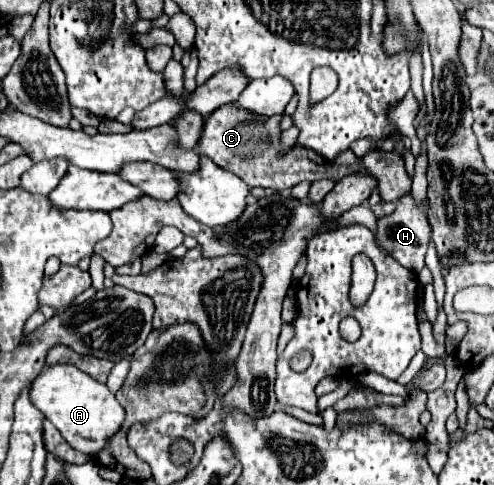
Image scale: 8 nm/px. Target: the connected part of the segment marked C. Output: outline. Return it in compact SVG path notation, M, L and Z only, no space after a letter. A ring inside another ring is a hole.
M234 105L230 107L220 107L214 111L214 115L206 117L204 131L200 137L200 143L196 145L198 151L202 151L204 157L212 159L218 167L224 171L230 171L238 175L248 187L262 187L262 189L272 189L272 191L288 191L294 185L302 181L318 181L318 179L332 179L340 181L342 177L350 173L360 173L362 165L352 163L352 165L334 165L322 159L322 155L314 151L306 151L302 147L294 147L286 155L278 157L274 151L278 149L278 139L280 139L280 123L282 117L274 115L270 119L258 119L258 115L246 115L246 111L238 111Z

